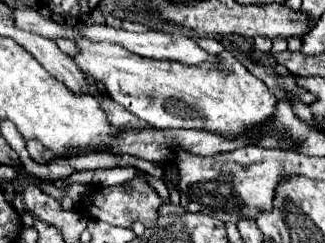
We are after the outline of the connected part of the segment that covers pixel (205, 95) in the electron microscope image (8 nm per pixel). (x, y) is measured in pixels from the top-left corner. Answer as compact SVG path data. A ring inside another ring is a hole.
M77 39L81 53L75 63L95 81L101 81L113 101L123 105L156 129L201 129L217 131L225 137L241 137L245 127L255 127L271 119L277 99L269 95L265 83L251 75L229 51L219 53L217 63L183 65L177 61L157 61L125 55L123 47L109 43L89 43Z

